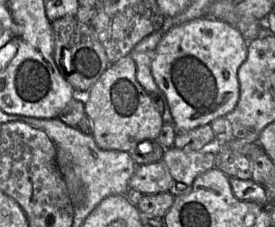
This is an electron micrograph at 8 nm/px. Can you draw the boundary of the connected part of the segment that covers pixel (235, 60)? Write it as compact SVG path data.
M204 16L171 28L155 48L151 72L166 96L177 132L225 117L240 97L238 70L248 56L248 41L224 21Z

